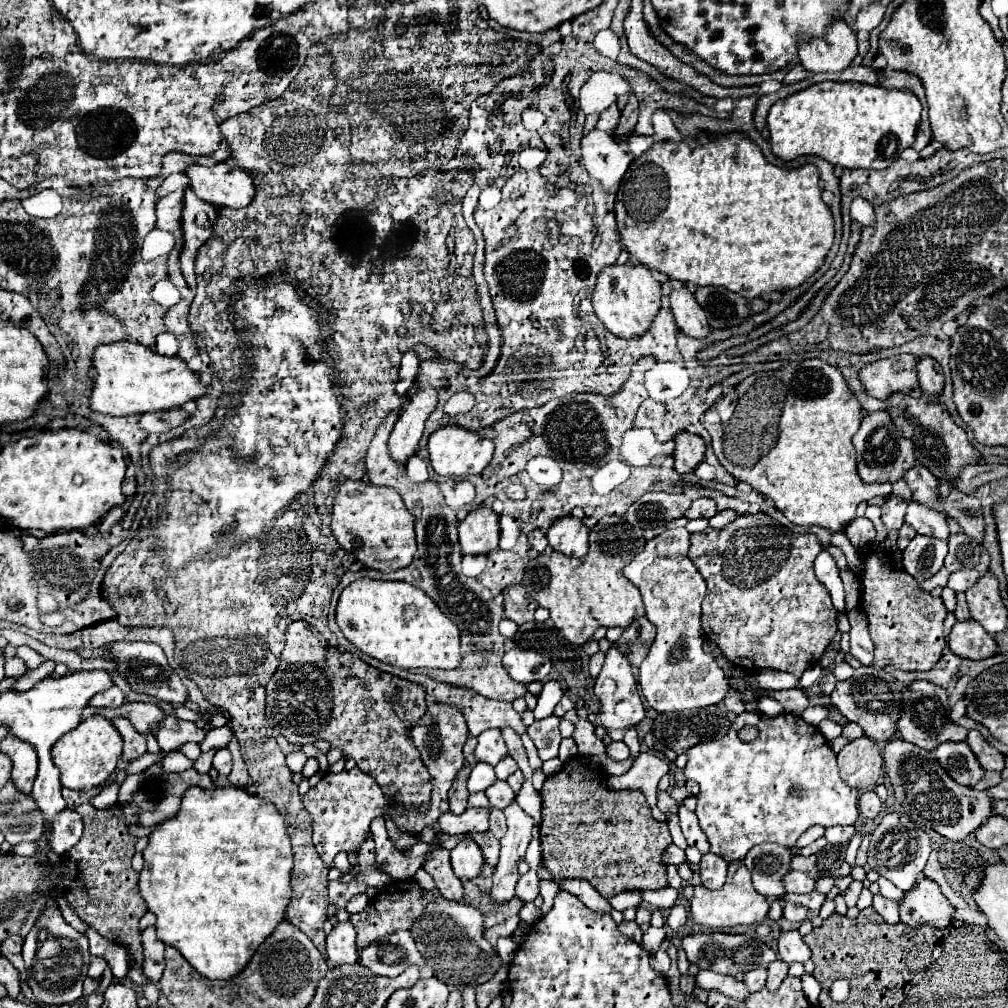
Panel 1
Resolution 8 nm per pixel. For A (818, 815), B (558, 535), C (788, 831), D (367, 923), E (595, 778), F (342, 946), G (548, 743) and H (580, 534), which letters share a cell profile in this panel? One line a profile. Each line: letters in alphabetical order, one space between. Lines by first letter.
A C
B H
D
E
F
G

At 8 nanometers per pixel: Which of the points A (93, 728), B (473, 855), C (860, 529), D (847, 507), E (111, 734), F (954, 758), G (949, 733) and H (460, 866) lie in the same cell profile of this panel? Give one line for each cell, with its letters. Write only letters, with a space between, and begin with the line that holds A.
A E
B H
C
D
F
G

